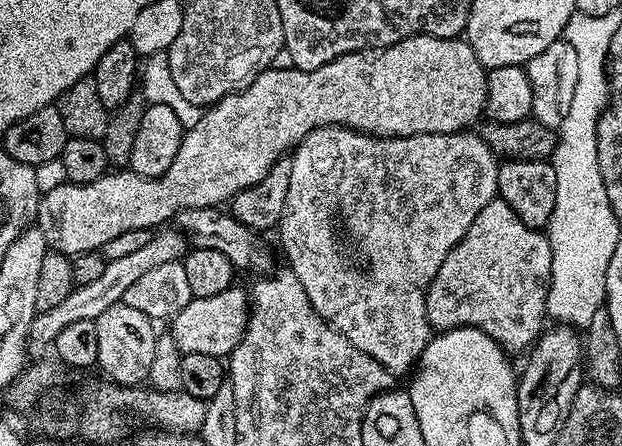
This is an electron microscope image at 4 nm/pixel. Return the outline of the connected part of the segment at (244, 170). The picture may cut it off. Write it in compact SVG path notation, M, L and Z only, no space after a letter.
M409 36L400 42L389 44L386 48L375 52L370 50L349 52L332 62L328 62L324 66L320 66L316 70L305 72L293 66L285 66L286 68L278 67L271 66L265 68L251 84L244 86L244 90L228 94L223 100L217 100L214 104L209 105L203 111L200 122L196 122L196 126L185 129L180 150L176 154L176 158L172 160L172 166L168 168L163 176L137 176L135 172L129 170L110 170L107 171L106 175L96 178L96 182L88 182L87 184L72 184L67 182L57 186L54 190L41 193L38 201L36 227L44 234L47 245L53 251L63 252L65 256L73 258L79 256L81 252L97 252L105 249L106 244L112 242L112 238L117 238L120 234L128 234L128 230L140 230L141 228L157 229L167 222L173 221L178 213L182 211L190 211L193 208L217 209L219 207L218 204L225 205L240 190L248 190L248 186L256 186L256 182L260 182L260 178L264 178L264 174L268 174L268 170L272 170L275 162L283 159L287 153L297 148L298 143L312 130L316 130L317 128L345 126L357 132L365 132L367 136L448 134L449 132L460 132L477 125L483 119L486 110L486 95L488 94L486 74L488 69L480 62L480 58L476 58L476 50L472 50L472 46L465 38L445 40L444 38L436 38L435 36Z

